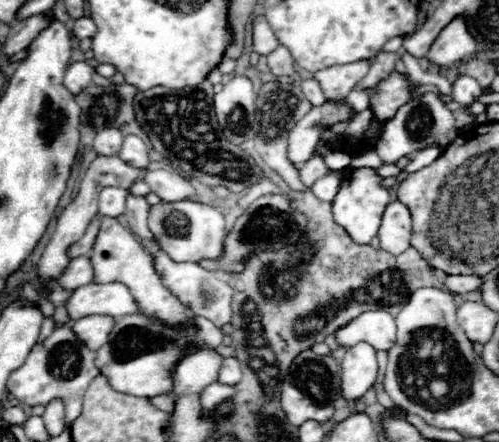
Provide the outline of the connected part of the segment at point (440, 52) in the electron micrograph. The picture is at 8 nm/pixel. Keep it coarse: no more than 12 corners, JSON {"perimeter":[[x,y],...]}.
{"perimeter":[[455,16],[427,58],[447,68],[473,52],[477,42],[465,16]]}

